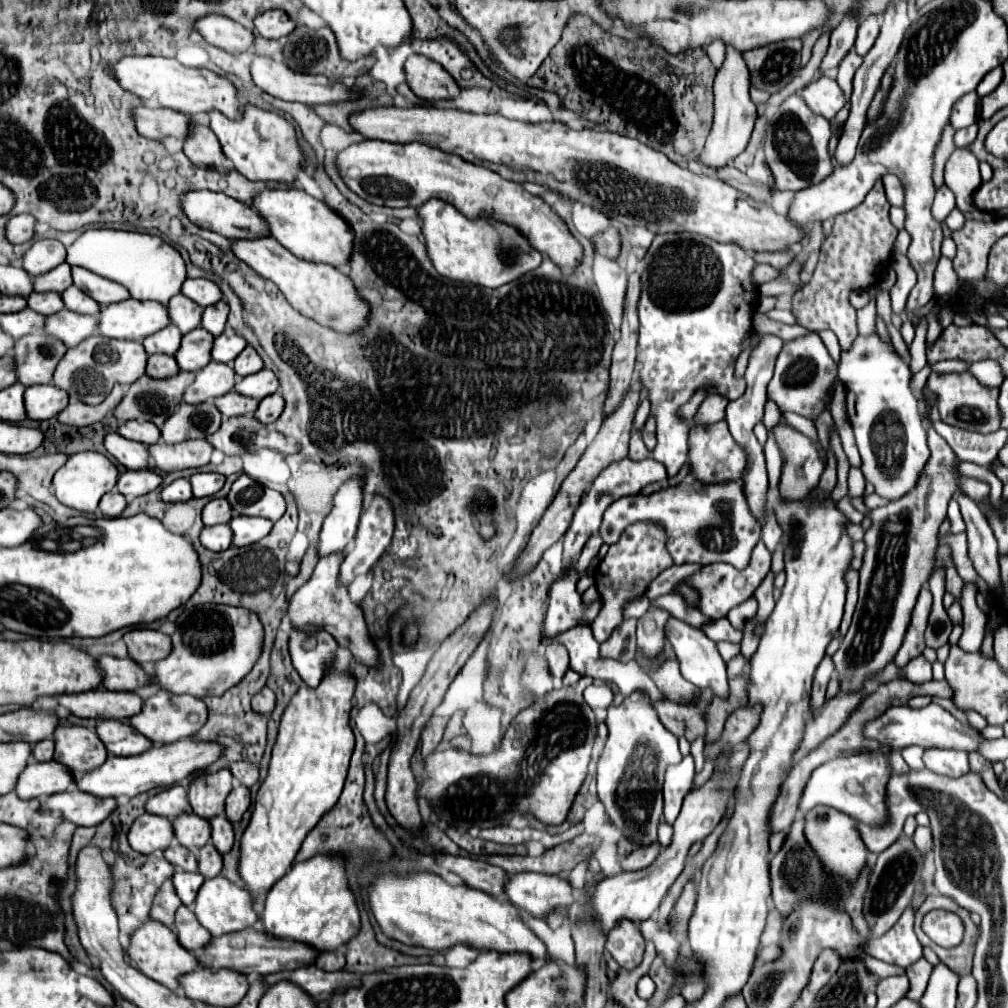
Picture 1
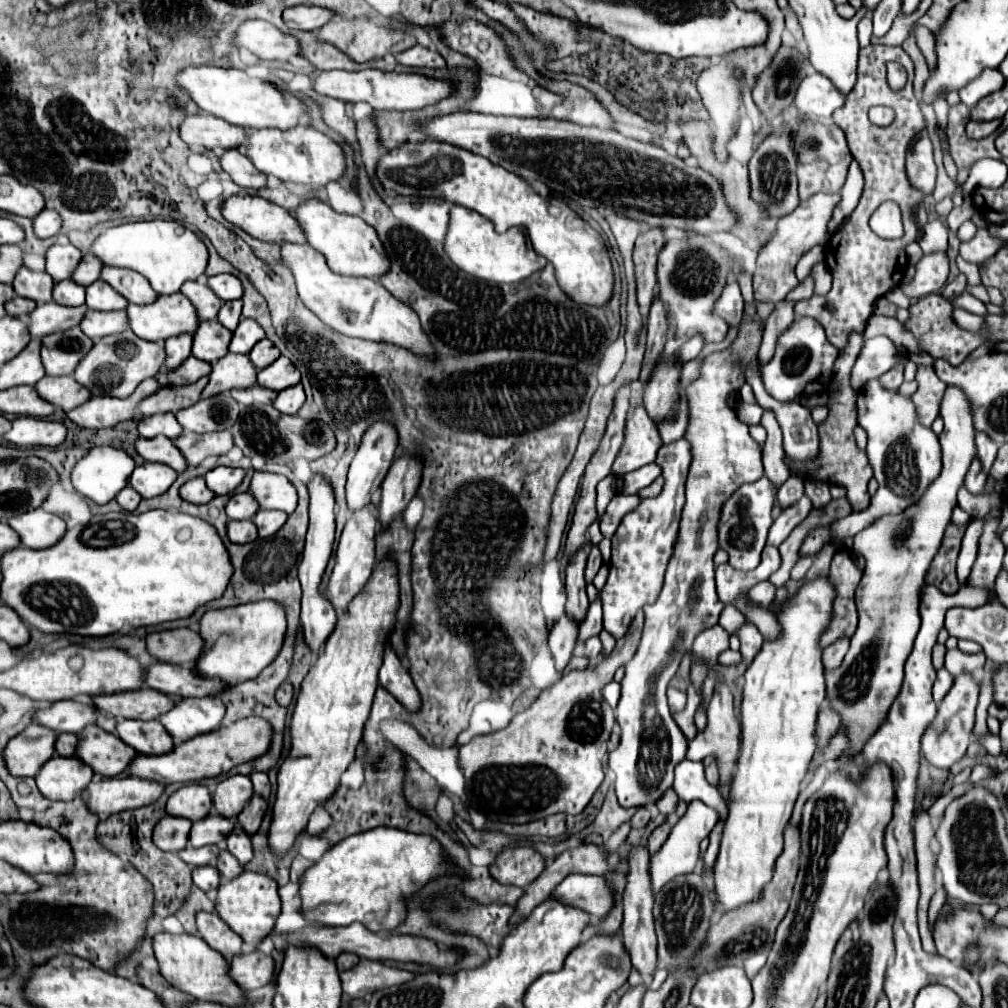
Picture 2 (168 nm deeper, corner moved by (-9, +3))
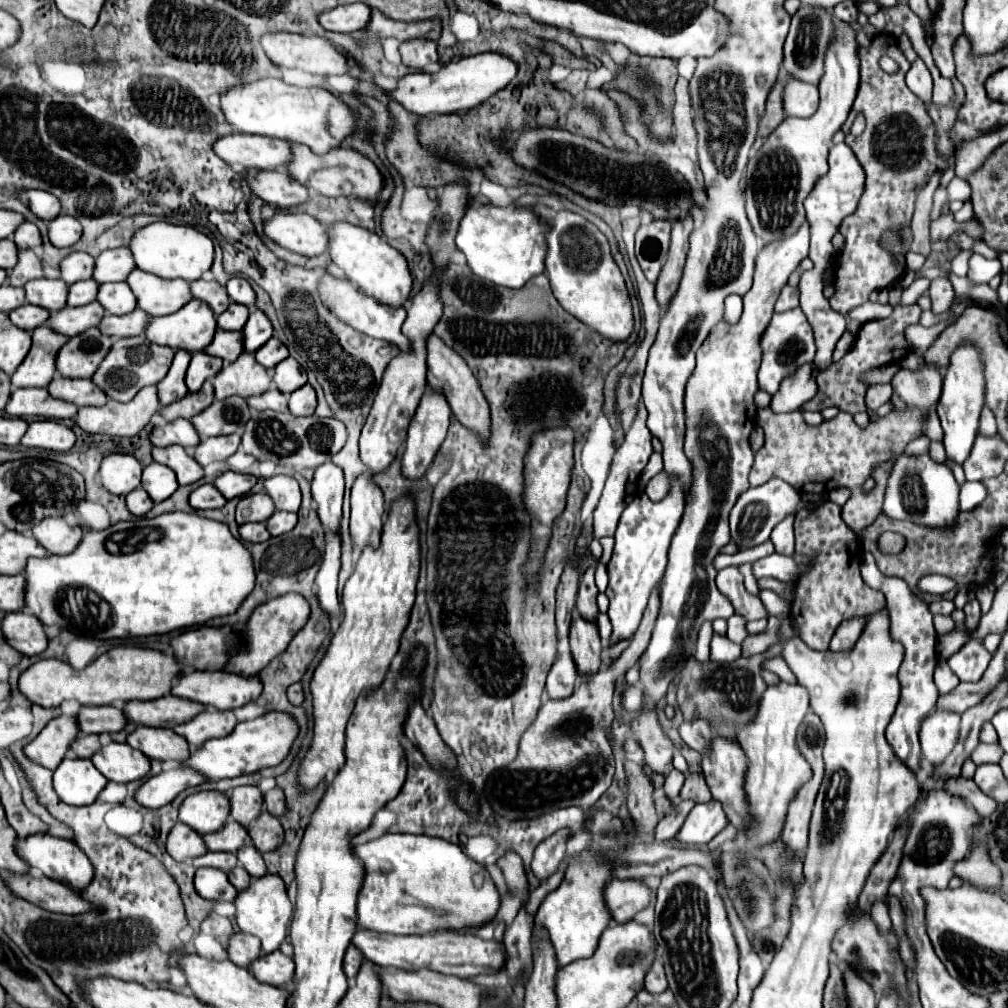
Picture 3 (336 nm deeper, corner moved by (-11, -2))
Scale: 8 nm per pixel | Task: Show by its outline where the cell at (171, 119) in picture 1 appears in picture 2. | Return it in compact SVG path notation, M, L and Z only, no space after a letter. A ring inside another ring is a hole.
M207 113L189 115L179 125L179 137L191 147L203 147L211 151L221 151L237 147L245 139L245 131L223 119Z

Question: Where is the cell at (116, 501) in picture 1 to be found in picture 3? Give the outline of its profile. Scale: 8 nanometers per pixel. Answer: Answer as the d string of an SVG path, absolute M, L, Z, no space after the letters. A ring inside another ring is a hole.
M135 488L133 492L129 492L127 496L127 508L129 508L129 512L133 514L133 516L137 516L137 518L141 518L141 516L145 516L151 508L153 508L153 500L147 496L147 492L143 490L143 488Z

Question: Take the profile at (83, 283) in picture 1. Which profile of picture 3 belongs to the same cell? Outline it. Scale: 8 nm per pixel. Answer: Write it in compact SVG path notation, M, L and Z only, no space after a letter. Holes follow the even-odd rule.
M133 270L131 276L127 278L127 284L135 292L137 306L151 316L165 316L171 312L177 312L193 300L189 282L185 280L163 280L155 274L143 272L143 270Z

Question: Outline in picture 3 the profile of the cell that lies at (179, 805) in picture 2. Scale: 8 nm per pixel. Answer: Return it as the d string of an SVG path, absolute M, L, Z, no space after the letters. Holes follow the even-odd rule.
M197 792L185 798L179 810L179 820L197 830L199 834L217 832L229 818L229 798L223 792Z

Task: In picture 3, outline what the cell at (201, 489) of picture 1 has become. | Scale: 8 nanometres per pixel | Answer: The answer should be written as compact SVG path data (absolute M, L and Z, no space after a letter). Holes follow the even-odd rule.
M225 472L213 484L227 500L231 500L237 496L245 496L257 484L257 478L239 472Z

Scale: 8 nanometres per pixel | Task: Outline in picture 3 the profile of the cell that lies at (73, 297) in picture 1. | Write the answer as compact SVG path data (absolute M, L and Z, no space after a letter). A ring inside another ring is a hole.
M127 282L117 284L101 284L97 300L105 306L109 314L129 314L137 308L135 294L131 292Z

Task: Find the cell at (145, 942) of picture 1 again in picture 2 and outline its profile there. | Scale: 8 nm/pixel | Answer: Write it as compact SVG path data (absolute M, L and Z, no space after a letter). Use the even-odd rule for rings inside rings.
M157 933L153 937L153 953L159 963L159 973L173 987L201 1001L217 1001L217 1003L231 1005L231 1007L245 1007L241 989L227 977L227 967L229 967L227 961L223 959L221 953L205 945L201 937L189 935L189 933L181 933L181 935Z

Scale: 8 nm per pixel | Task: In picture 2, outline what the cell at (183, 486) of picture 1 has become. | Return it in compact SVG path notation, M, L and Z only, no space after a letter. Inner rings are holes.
M195 477L191 481L187 481L181 489L179 489L181 497L189 503L195 503L195 505L203 505L203 503L209 503L215 495L207 489L205 485L205 479L203 477Z

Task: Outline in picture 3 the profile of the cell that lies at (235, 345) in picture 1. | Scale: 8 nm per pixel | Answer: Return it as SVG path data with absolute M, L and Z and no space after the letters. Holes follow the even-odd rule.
M255 310L245 324L245 350L261 348L273 336L271 320L263 310Z

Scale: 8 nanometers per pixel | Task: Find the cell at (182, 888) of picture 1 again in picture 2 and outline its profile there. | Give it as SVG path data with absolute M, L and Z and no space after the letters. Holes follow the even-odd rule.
M197 867L193 869L193 883L201 891L209 893L219 887L219 873L215 871L215 867Z

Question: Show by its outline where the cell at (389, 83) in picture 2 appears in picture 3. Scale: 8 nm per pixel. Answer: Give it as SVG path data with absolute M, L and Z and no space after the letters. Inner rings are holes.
M483 52L475 56L463 56L455 62L441 66L439 72L433 74L407 74L399 80L391 98L401 102L407 110L417 114L451 114L451 112L467 112L469 108L477 108L483 100L491 98L495 92L505 88L519 72L519 64L505 54L499 52Z

